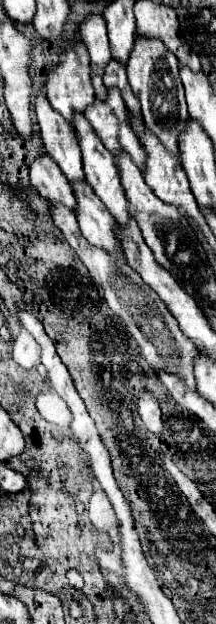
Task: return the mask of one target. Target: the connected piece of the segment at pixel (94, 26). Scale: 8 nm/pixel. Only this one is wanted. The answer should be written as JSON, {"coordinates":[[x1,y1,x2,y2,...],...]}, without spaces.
{"coordinates":[[87,16,81,26,79,26,81,38,89,50,91,56,91,80,93,80,93,88,95,88,95,96,97,98,107,98,107,88,103,84,103,66,109,62,111,58,111,50,109,50,109,40,107,40,107,28,105,28,105,18,103,16]]}

